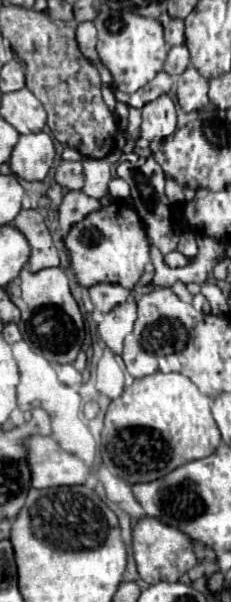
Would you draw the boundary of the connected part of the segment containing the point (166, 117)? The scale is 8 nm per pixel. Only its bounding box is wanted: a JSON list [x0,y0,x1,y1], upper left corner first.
[140,94,176,140]

